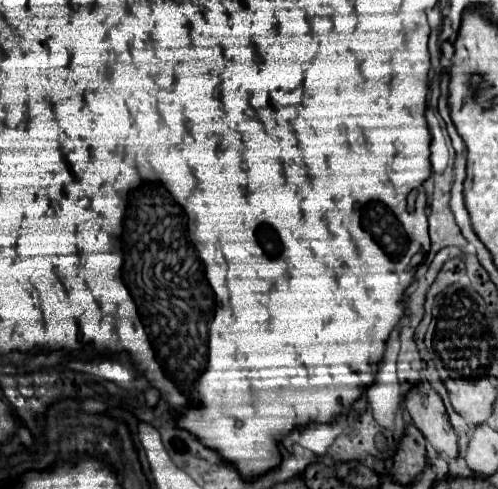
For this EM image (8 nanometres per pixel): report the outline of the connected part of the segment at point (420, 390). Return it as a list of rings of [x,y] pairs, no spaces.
[[[415,383],[405,395],[405,409],[415,427],[425,435],[437,453],[457,457],[457,435],[449,423],[445,405],[429,383]]]

